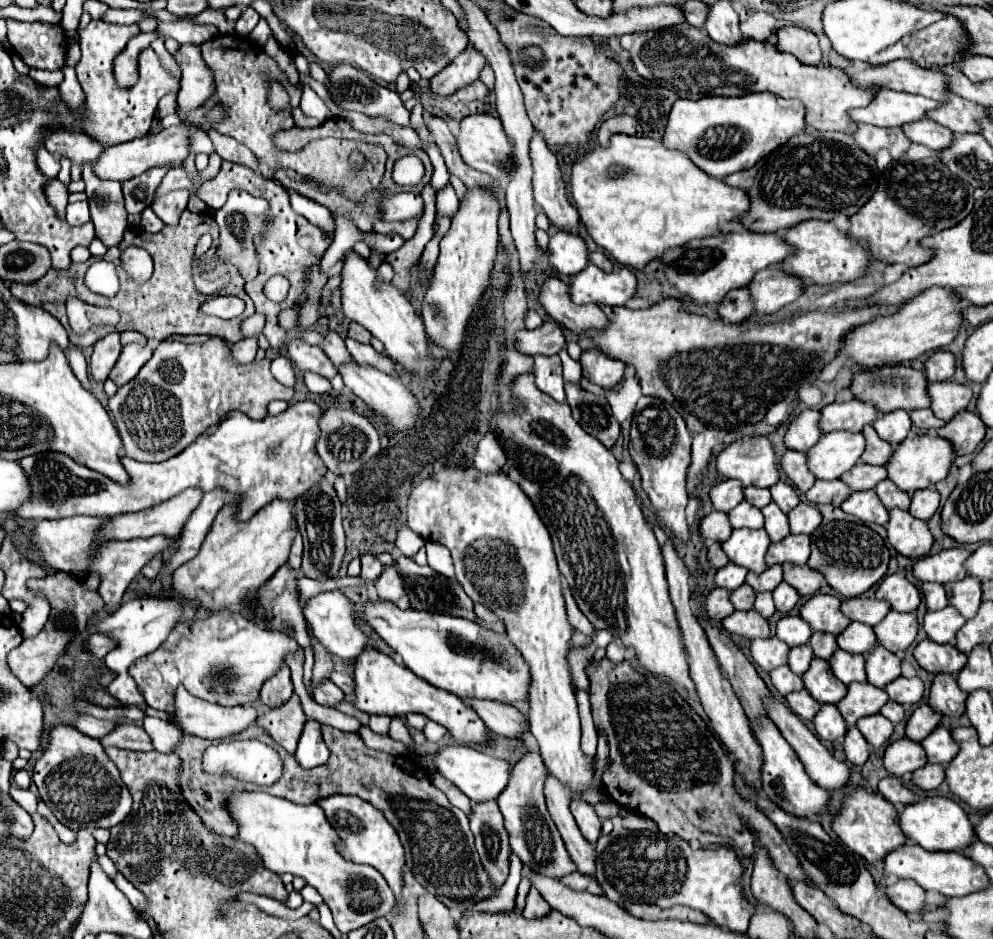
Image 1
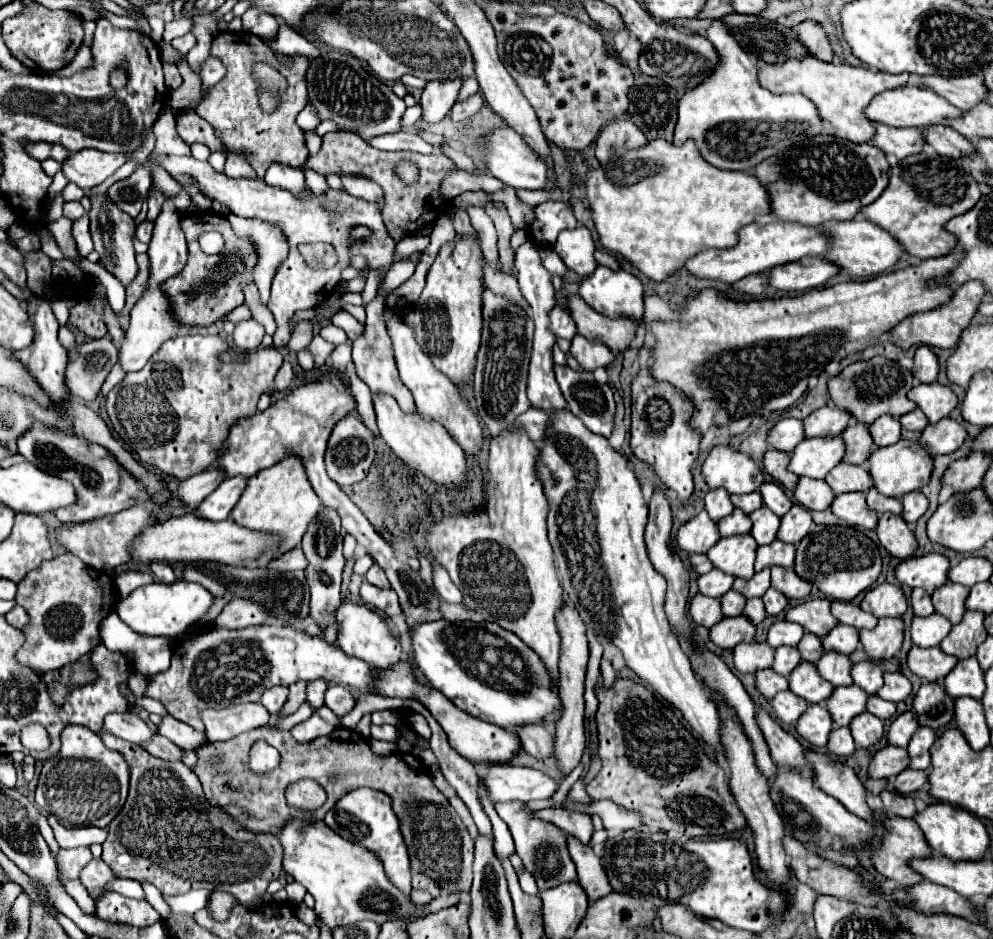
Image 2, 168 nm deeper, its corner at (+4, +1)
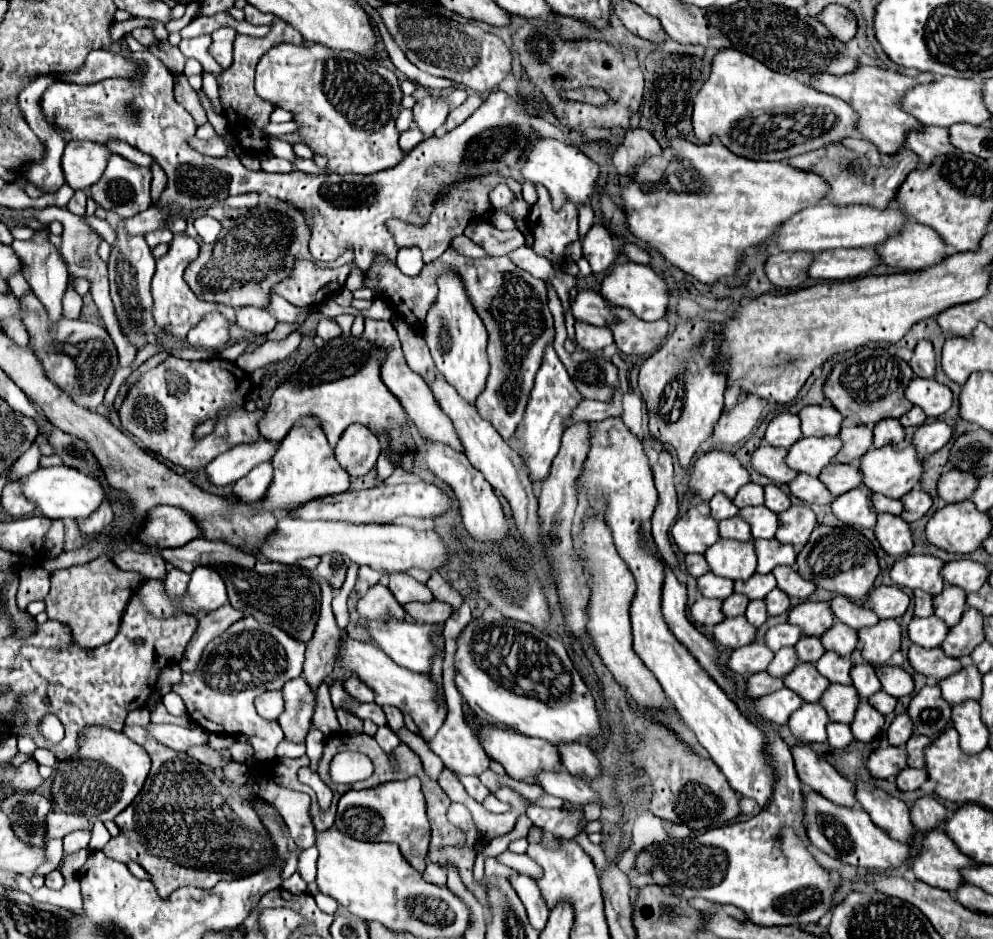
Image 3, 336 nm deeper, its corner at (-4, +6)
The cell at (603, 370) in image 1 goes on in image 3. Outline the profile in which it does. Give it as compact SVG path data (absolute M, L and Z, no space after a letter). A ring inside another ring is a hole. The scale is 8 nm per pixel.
M576 322L576 344L588 352L598 352L612 344L612 332L608 326L592 326L586 322Z

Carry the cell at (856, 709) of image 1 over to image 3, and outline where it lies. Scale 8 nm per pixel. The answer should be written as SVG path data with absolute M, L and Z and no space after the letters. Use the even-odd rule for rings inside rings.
M830 684L826 692L820 698L820 704L824 706L828 718L832 722L850 724L856 712L860 698L854 686L842 686L842 684Z

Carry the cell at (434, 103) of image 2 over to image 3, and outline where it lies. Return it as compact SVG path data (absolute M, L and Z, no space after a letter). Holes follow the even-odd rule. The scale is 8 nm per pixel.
M438 94L436 98L424 98L420 102L414 104L412 108L414 112L414 124L416 128L420 128L420 132L424 134L424 138L434 136L442 124L446 122L446 116L450 112L444 94Z

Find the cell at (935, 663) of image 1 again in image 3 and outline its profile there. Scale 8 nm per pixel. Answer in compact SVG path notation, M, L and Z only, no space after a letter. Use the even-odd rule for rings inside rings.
M916 644L910 646L910 652L908 652L908 660L912 664L912 668L918 672L918 674L924 674L924 676L932 676L936 678L938 682L956 674L962 664L960 660L956 658L948 658L944 654L942 648L932 648L932 650L926 650L926 648L920 648Z

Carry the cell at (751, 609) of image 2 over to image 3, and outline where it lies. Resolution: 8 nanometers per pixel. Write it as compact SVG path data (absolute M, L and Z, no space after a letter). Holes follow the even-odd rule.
M752 600L750 604L748 604L748 608L746 608L746 620L754 626L754 628L760 628L762 624L764 624L764 620L766 620L766 604L764 604L764 600Z

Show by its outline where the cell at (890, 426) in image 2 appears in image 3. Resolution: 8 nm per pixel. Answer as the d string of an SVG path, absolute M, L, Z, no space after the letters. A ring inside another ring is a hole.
M880 420L874 426L874 448L886 446L886 444L898 444L904 440L904 428L898 420Z

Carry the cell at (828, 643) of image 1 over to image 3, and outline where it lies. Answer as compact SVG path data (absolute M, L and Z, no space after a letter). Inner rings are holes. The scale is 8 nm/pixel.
M802 636L796 642L794 650L800 662L818 662L818 658L826 652L824 646L820 644L820 638L814 638L814 636Z

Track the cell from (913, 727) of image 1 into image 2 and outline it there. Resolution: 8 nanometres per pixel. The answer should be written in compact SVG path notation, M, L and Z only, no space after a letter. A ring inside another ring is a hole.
M906 711L892 721L890 731L888 731L888 741L896 747L906 747L918 727L920 727L920 723L918 723L916 715L912 711Z

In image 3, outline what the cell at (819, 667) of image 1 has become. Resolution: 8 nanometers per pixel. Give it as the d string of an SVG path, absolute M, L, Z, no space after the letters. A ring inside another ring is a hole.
M798 664L784 678L784 686L796 692L804 702L818 702L830 682L814 668L814 664Z

